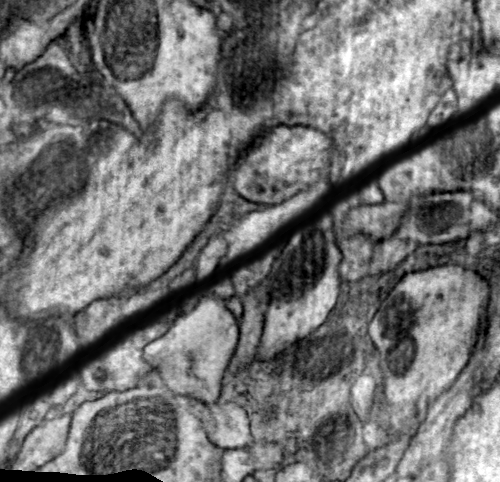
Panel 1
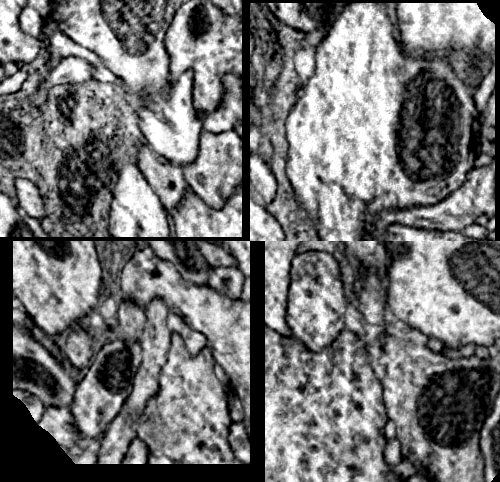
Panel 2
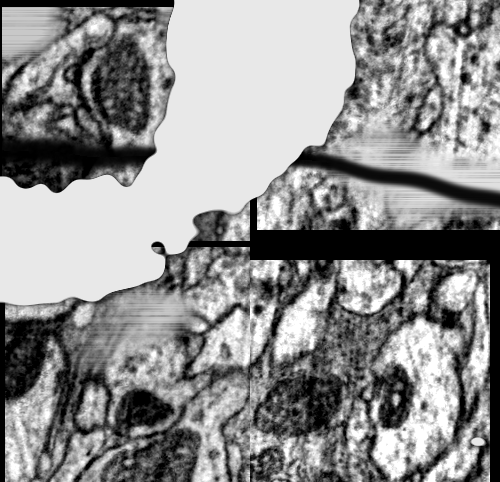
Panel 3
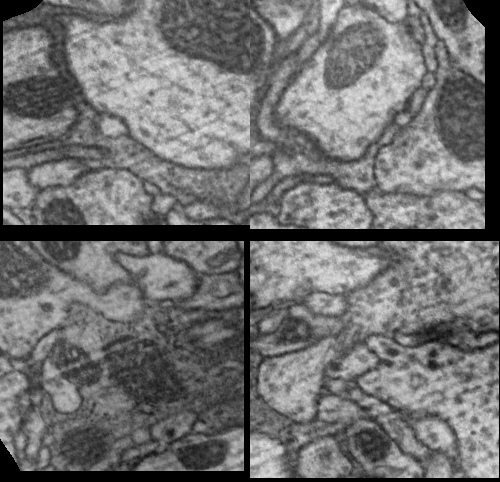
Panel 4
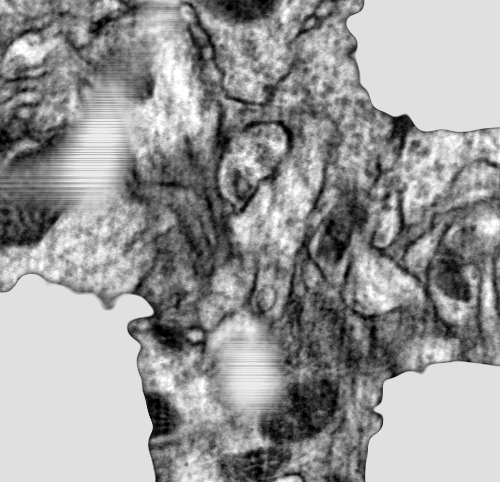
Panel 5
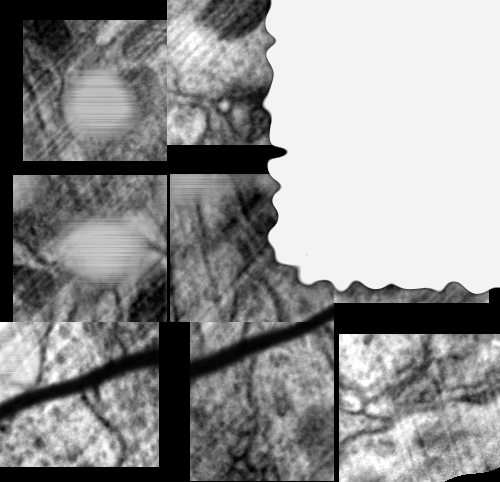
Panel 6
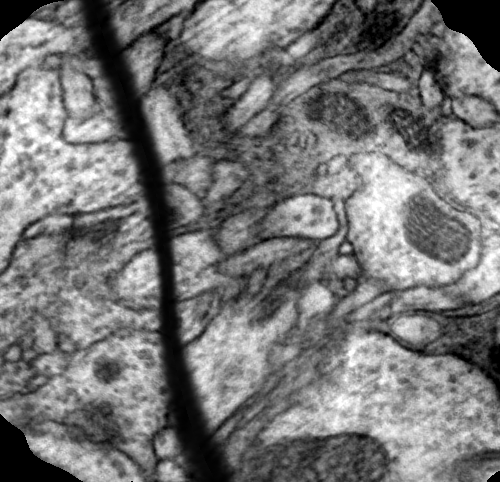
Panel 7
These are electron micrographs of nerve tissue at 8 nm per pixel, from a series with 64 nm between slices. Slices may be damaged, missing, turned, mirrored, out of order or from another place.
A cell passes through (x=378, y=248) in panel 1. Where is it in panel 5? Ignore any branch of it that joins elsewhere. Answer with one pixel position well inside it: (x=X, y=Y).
(x=419, y=255)

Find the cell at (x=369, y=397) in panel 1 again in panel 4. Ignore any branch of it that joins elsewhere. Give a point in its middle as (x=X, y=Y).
(x=179, y=425)

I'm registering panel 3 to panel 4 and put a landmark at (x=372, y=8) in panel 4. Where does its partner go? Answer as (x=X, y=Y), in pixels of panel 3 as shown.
(x=94, y=53)

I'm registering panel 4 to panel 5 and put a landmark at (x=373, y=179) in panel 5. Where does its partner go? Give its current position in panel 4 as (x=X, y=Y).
(x=383, y=332)

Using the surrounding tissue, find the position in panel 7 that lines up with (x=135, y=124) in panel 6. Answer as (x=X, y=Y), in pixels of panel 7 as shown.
(x=323, y=136)

